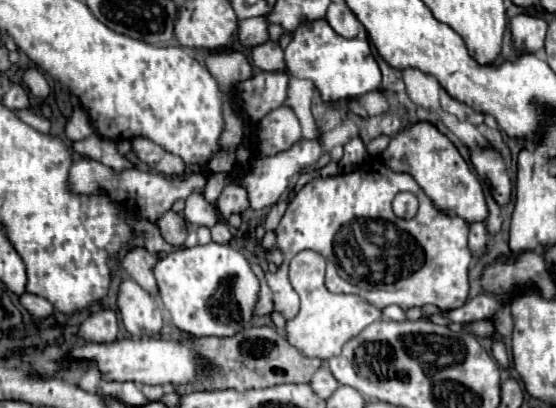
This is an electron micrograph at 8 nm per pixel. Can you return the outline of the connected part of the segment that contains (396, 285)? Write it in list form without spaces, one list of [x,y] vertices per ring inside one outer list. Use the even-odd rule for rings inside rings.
[[[370,160],[362,168],[348,174],[314,178],[312,182],[308,182],[296,194],[286,214],[282,216],[276,228],[276,242],[278,250],[284,256],[284,262],[276,274],[266,276],[266,282],[274,292],[274,310],[278,310],[284,318],[296,316],[300,308],[300,298],[288,280],[288,264],[298,252],[308,248],[322,248],[320,252],[324,254],[328,264],[326,288],[330,292],[358,294],[368,302],[376,304],[378,308],[398,304],[406,310],[412,306],[436,304],[442,310],[452,310],[468,300],[468,264],[472,260],[472,252],[468,250],[468,224],[458,216],[448,216],[440,210],[434,210],[430,198],[424,194],[424,190],[416,184],[416,180],[410,174],[392,172],[378,160]],[[404,190],[414,192],[420,200],[420,210],[412,220],[402,220],[392,212],[394,196]],[[362,248],[374,248],[374,258],[364,254]]]

